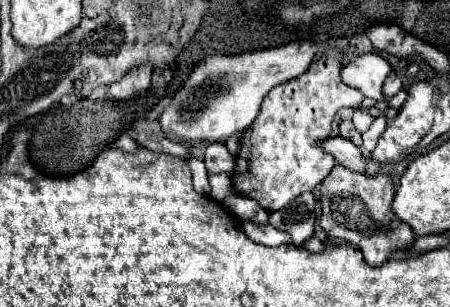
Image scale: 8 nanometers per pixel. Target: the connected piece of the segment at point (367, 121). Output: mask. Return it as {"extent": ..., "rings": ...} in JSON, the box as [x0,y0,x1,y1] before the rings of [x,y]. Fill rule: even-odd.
{"extent":[353,111,373,133],"rings":[[[355,111],[355,115],[353,115],[353,123],[355,123],[355,127],[357,127],[359,133],[365,133],[365,131],[369,129],[369,125],[373,123],[373,117],[371,117],[369,113]]]}

